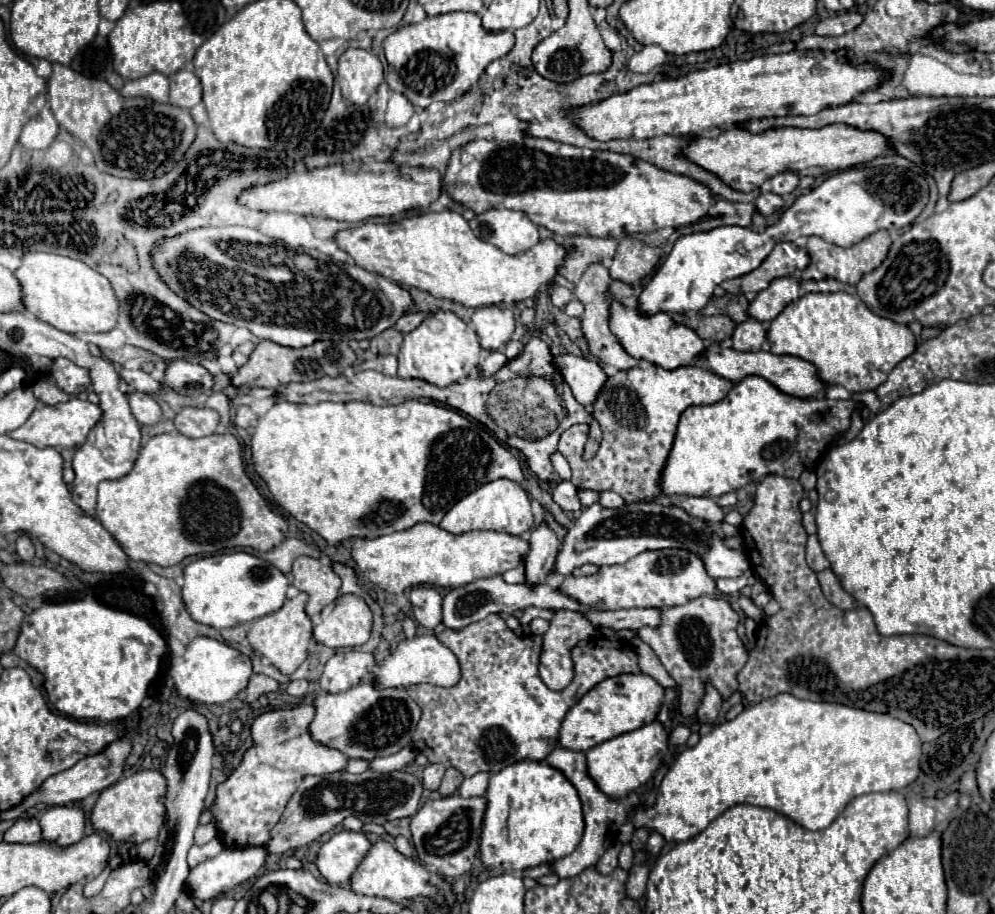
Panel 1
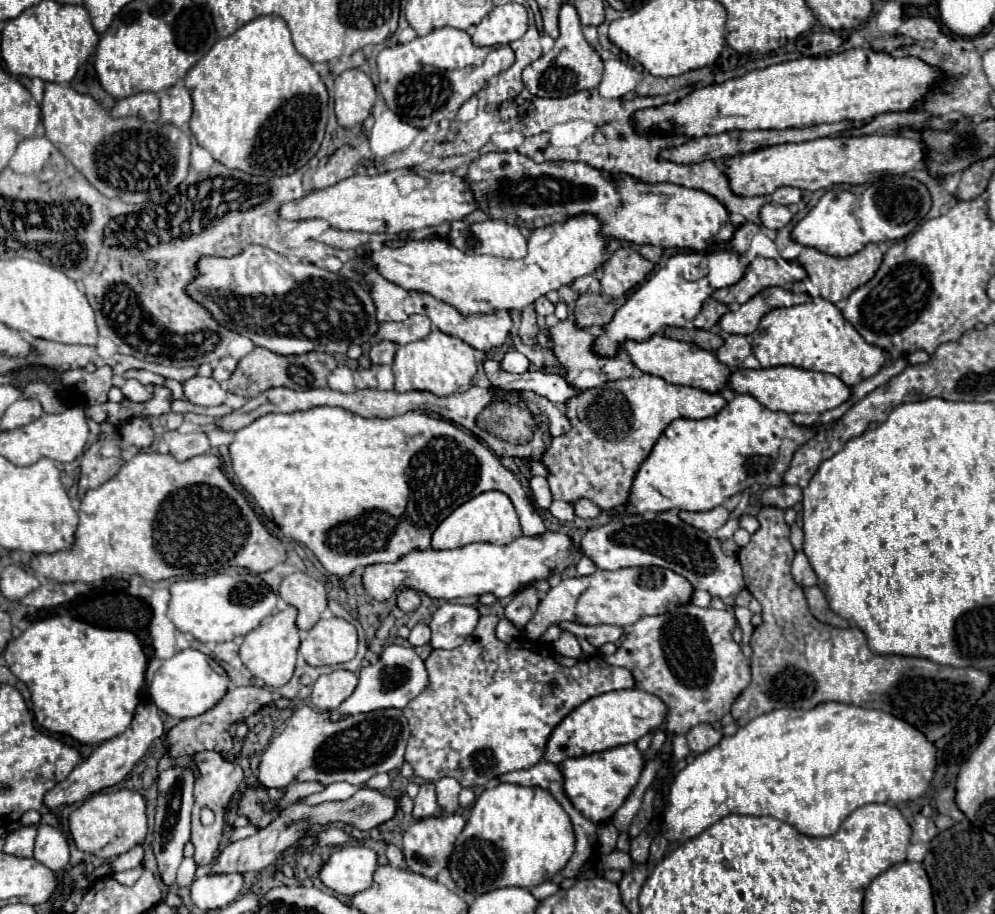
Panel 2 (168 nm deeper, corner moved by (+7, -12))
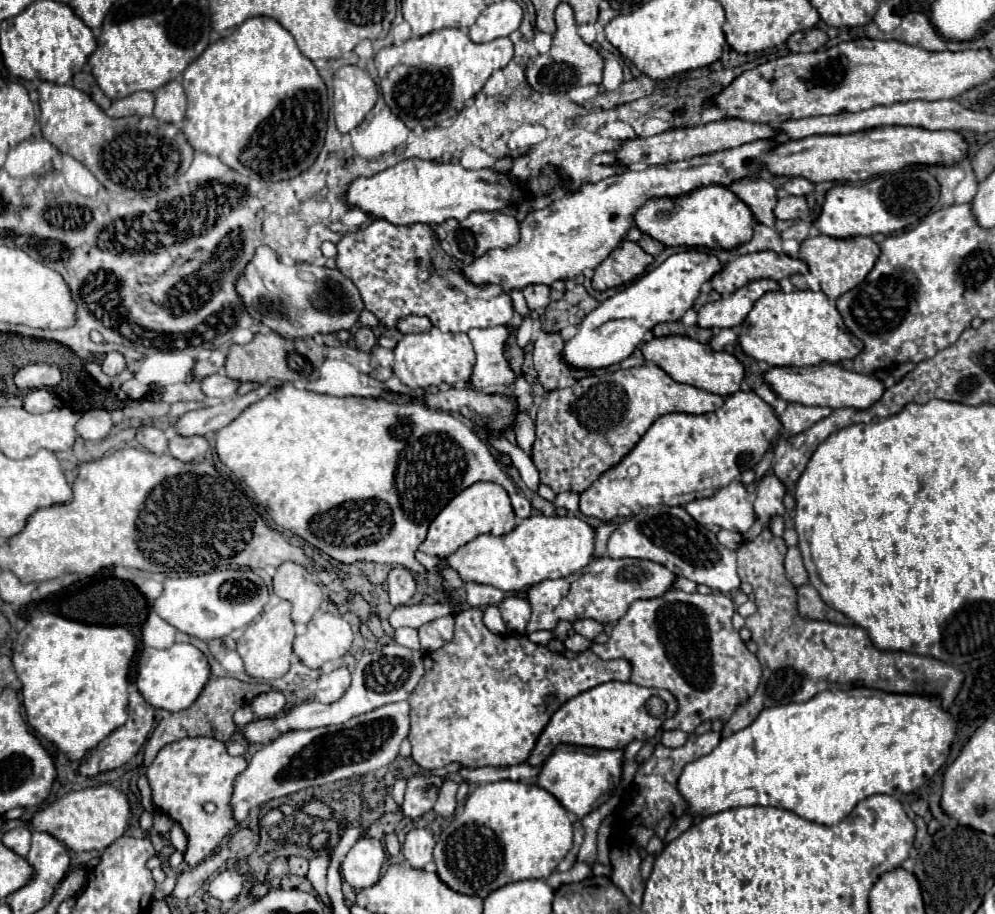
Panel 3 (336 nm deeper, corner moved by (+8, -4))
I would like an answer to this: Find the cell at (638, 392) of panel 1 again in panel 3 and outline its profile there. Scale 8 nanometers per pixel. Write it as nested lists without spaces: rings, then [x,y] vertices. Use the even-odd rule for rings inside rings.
[[[645,363],[639,367],[605,373],[605,375],[591,375],[581,379],[575,387],[553,391],[549,397],[545,397],[537,411],[537,441],[533,445],[533,463],[541,475],[541,483],[549,485],[555,493],[563,491],[577,491],[583,493],[587,487],[591,487],[605,471],[615,467],[647,433],[647,429],[653,425],[653,421],[667,413],[691,413],[701,415],[709,411],[717,411],[723,405],[723,397],[673,381],[661,367],[653,363]]]

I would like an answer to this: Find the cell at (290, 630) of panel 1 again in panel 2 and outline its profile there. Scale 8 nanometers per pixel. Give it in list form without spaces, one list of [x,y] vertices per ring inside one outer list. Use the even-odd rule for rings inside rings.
[[[279,599],[276,611],[264,617],[256,629],[252,629],[246,635],[238,635],[232,641],[222,641],[222,643],[234,643],[234,647],[238,647],[238,655],[234,655],[230,661],[220,661],[218,657],[214,657],[214,649],[218,643],[212,641],[209,642],[209,645],[206,643],[206,646],[209,646],[210,649],[208,656],[221,665],[228,674],[233,684],[231,689],[241,686],[264,687],[272,693],[272,689],[280,689],[282,685],[286,685],[294,673],[296,653],[300,645],[298,627],[296,627],[296,609]]]

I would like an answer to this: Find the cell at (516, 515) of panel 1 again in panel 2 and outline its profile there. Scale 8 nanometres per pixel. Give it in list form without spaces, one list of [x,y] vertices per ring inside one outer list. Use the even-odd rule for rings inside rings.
[[[486,491],[480,493],[478,497],[472,497],[470,501],[462,503],[450,517],[446,517],[438,529],[432,535],[432,549],[458,549],[468,543],[476,541],[486,541],[486,543],[496,543],[496,545],[506,545],[522,535],[518,515],[514,511],[514,505],[508,495],[502,491]]]

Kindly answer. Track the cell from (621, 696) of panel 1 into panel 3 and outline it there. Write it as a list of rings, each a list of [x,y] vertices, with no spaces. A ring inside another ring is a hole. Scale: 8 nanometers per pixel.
[[[621,681],[601,683],[569,699],[565,705],[557,709],[557,713],[553,713],[549,725],[543,729],[527,761],[529,765],[543,765],[559,743],[599,747],[599,749],[625,749],[635,739],[639,741],[651,739],[657,733],[657,729],[663,725],[663,721],[667,717],[673,717],[675,711],[677,711],[677,699],[667,689],[649,689],[649,687],[635,685],[631,681],[629,683],[621,683]],[[651,697],[661,697],[665,701],[667,711],[663,717],[653,717],[647,711],[645,705]]]

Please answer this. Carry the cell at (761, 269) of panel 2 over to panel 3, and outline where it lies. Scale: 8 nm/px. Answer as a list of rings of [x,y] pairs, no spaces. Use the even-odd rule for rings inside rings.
[[[757,251],[739,255],[727,263],[719,273],[713,275],[711,285],[717,293],[729,295],[745,287],[755,279],[775,279],[781,281],[793,273],[807,273],[807,265],[801,259],[794,259],[775,253],[775,251]]]

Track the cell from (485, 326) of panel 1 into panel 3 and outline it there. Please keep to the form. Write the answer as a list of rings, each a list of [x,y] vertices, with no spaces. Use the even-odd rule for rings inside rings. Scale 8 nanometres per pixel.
[[[375,219],[365,229],[353,231],[343,235],[343,239],[337,243],[337,269],[345,273],[345,277],[353,279],[353,283],[361,291],[361,299],[365,303],[365,309],[377,315],[383,327],[391,329],[401,317],[407,315],[425,315],[431,319],[435,327],[441,331],[469,331],[473,327],[487,329],[497,325],[507,325],[513,319],[513,303],[509,293],[501,291],[497,285],[487,287],[467,287],[465,291],[459,291],[459,281],[465,281],[457,263],[441,249],[441,243],[433,231],[431,225],[425,223],[413,223],[413,225],[393,225],[385,219]]]

